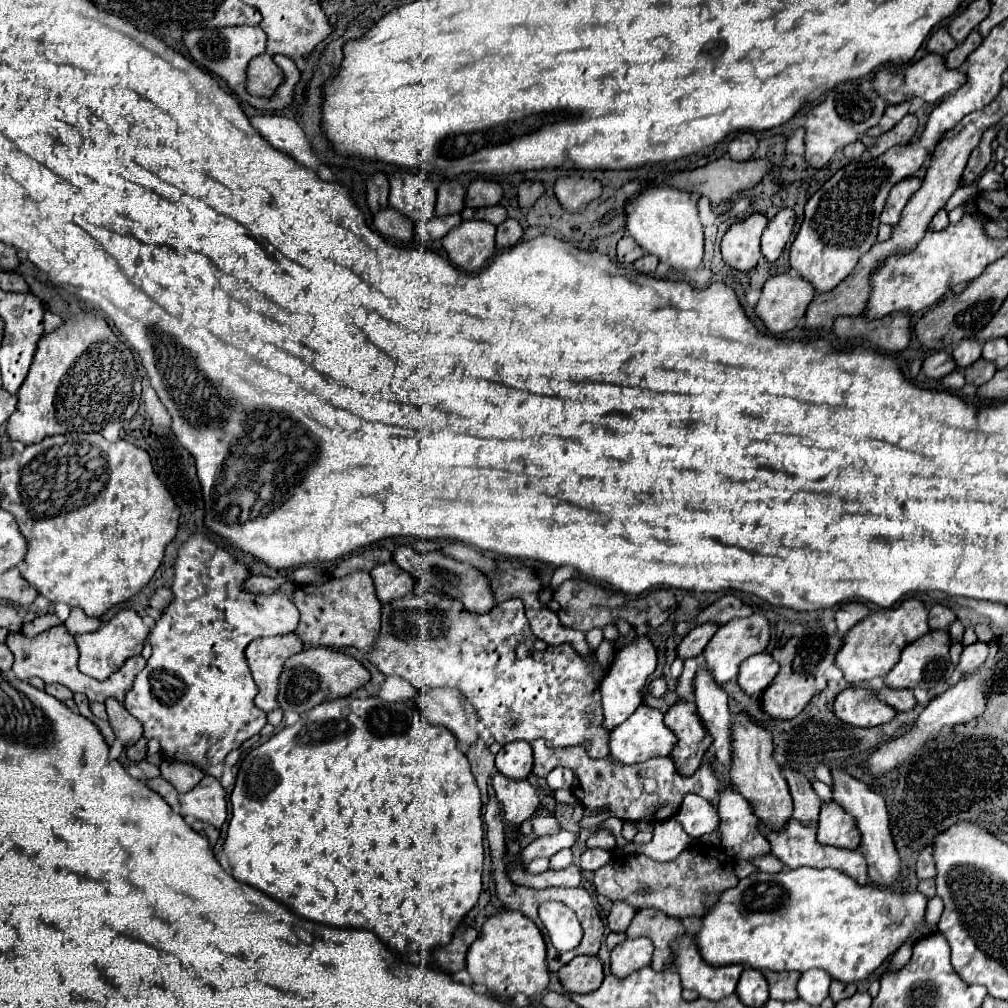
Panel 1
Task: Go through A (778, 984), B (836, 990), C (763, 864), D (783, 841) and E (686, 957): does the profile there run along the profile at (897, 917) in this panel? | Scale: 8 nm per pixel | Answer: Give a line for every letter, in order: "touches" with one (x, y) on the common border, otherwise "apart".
A: touches (782, 971)
B: touches (843, 982)
C: touches (769, 872)
D: touches (833, 869)
E: touches (710, 963)

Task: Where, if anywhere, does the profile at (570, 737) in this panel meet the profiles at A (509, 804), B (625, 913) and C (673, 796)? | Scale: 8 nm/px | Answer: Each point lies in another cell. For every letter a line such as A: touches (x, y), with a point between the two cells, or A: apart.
A: apart
B: apart
C: touches (556, 747)

